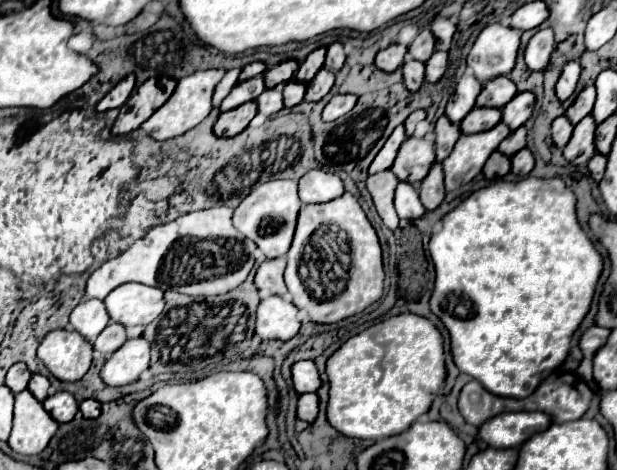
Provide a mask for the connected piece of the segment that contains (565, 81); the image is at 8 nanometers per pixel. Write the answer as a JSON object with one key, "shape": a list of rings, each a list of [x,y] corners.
{"shape":[[[570,60],[562,68],[562,74],[560,74],[558,82],[556,82],[558,100],[566,100],[568,96],[572,96],[572,92],[576,88],[576,82],[578,82],[578,76],[580,76],[580,64],[578,64],[578,60]]]}

